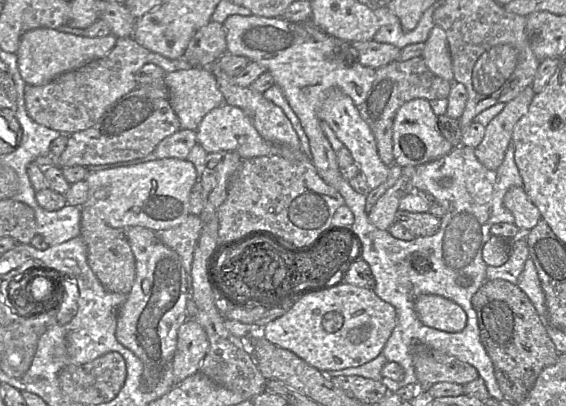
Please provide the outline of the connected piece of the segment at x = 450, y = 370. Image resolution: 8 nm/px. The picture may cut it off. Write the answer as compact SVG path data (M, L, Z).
M422 343L412 346L412 361L417 383L423 388L431 388L439 382L465 386L479 377L472 365Z

